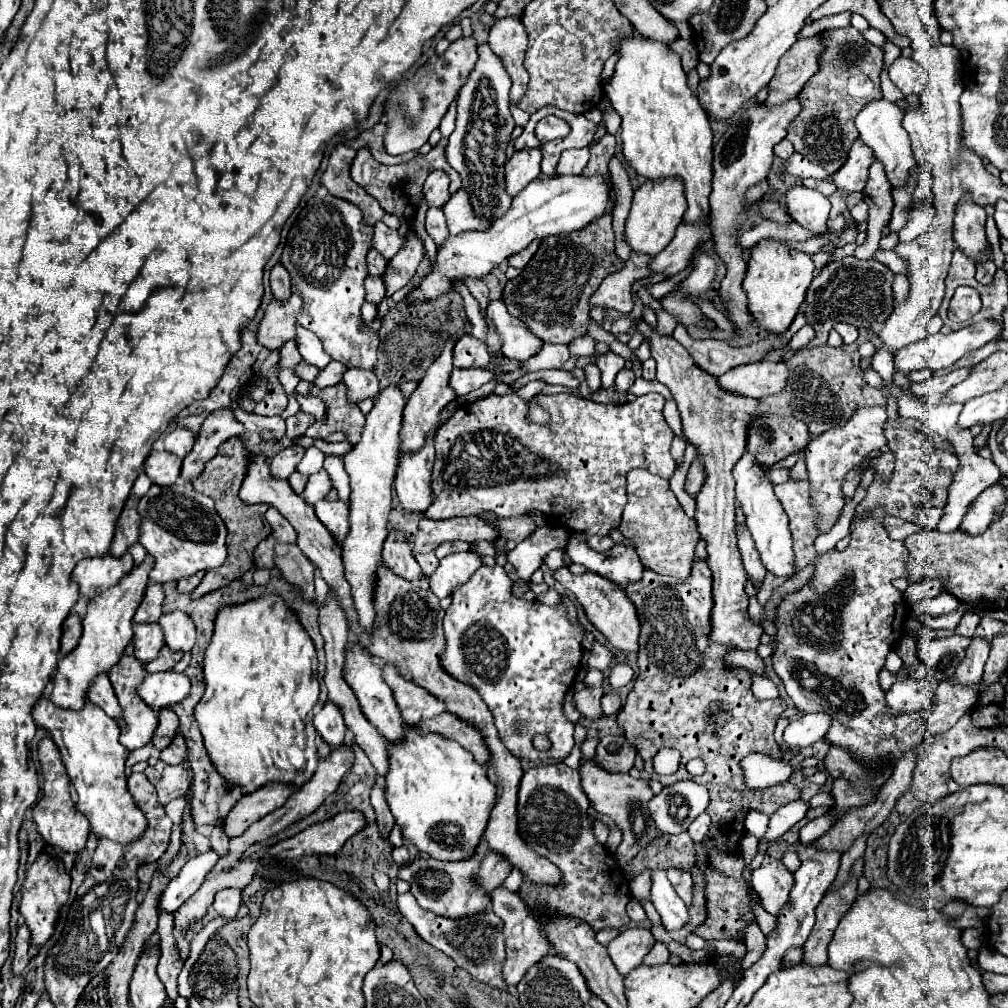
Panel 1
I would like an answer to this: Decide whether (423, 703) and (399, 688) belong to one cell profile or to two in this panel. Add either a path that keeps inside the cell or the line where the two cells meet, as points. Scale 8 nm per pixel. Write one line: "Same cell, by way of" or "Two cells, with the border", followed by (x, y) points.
Same cell, by way of (409, 702)

